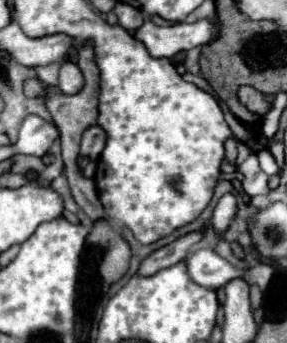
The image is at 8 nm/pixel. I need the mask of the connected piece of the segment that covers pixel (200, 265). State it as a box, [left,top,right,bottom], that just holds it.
[187,249,245,289]

